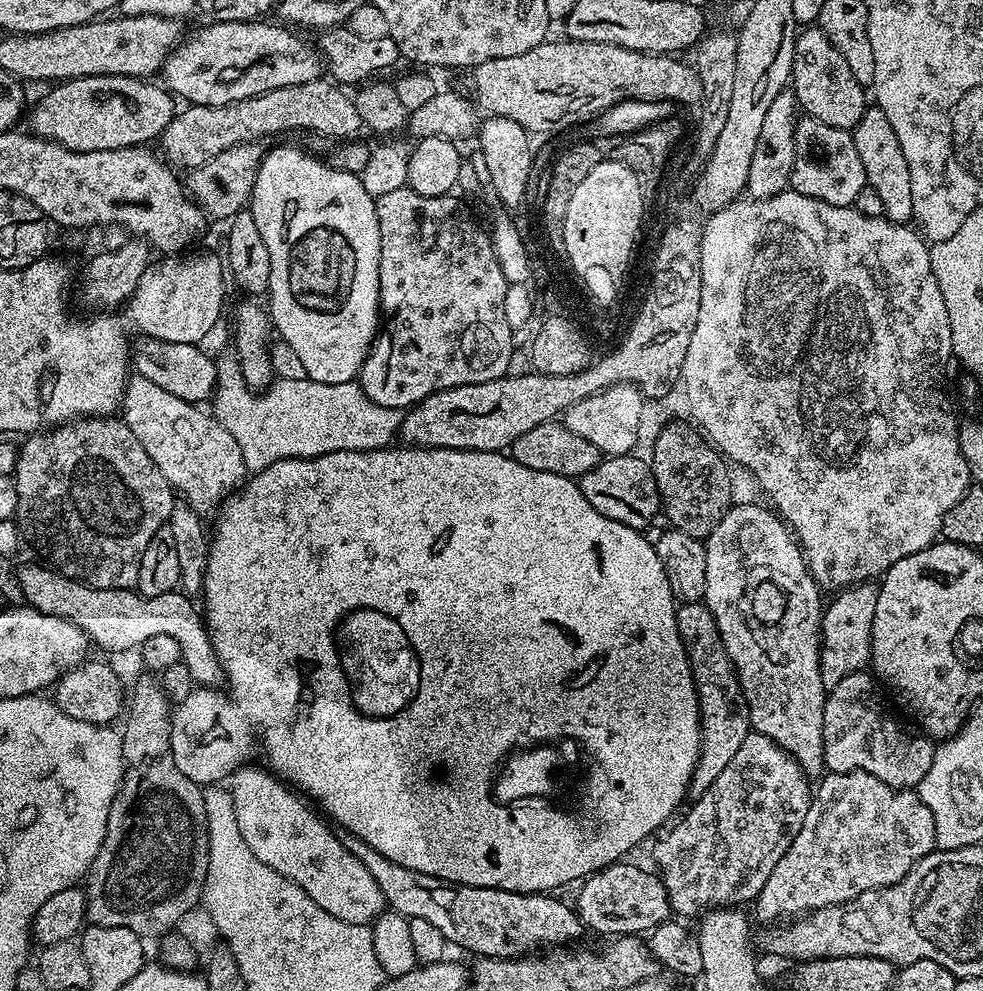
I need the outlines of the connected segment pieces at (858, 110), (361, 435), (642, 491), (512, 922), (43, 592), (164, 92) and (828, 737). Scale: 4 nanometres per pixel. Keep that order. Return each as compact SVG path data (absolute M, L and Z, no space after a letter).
M808 26L792 48L792 85L790 91L796 97L797 105L817 124L847 128L851 130L862 116L866 107L865 85L859 84L850 74L846 60L826 38L819 26Z
M221 363L216 374L214 415L222 422L222 426L226 426L226 430L230 430L230 434L234 434L234 442L238 442L238 450L242 450L244 466L249 473L266 470L266 466L286 458L312 460L316 456L342 450L368 452L371 448L385 448L397 439L402 419L401 409L378 406L378 402L363 392L359 383L323 384L309 379L277 379L263 390L253 390L244 380L239 363L231 363Z
M636 454L601 459L599 464L579 477L578 483L586 502L590 502L598 514L637 530L647 529L647 524L658 516L662 508L652 465L647 459L639 460Z
M346 831L339 833L342 846L370 870L370 875L374 877L374 882L378 882L378 890L382 890L382 898L385 905L391 911L407 916L409 920L422 918L426 922L431 922L442 930L442 934L448 939L449 945L465 948L468 952L476 952L477 957L498 956L503 960L519 958L536 946L562 946L566 940L572 940L579 932L582 932L582 925L579 916L571 907L568 908L560 900L555 900L552 894L537 894L534 892L507 892L501 888L479 888L478 886L466 886L465 884L449 884L446 880L440 880L430 874L422 874L418 870L408 868L405 864L394 862L386 858L374 846L366 846L362 838L351 836Z
M40 586L34 598L40 602L37 610L58 618L66 618L88 635L89 641L108 652L128 652L139 649L140 645L158 634L170 634L180 647L180 659L189 667L193 681L200 686L216 686L225 679L220 660L213 650L212 640L201 613L180 593L173 590L157 596L142 596L139 591L122 588L122 594L86 594L72 598L72 606L60 608L58 594L48 592L48 586Z
M92 75L81 76L78 79L67 80L55 85L52 89L34 108L30 122L32 124L31 131L38 136L43 136L44 139L58 141L59 144L65 145L68 149L75 152L93 152L94 150L110 150L141 147L151 143L152 139L159 139L166 128L175 119L178 113L176 106L177 99L163 86L155 81L147 80L141 77L124 76L124 75Z
M861 670L843 678L838 686L826 692L824 713L822 714L822 746L824 747L824 767L828 772L865 772L874 774L886 786L901 790L915 789L926 778L930 762L934 762L937 745L923 731L911 732L903 728L888 713L884 700L880 697L881 685L871 671Z

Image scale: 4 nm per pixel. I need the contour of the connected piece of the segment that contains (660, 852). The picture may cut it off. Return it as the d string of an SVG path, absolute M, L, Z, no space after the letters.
M755 730L749 732L742 746L738 746L734 758L726 762L726 770L714 778L712 785L701 796L691 801L692 809L681 818L680 824L673 823L659 837L661 840L652 852L673 913L680 918L699 917L717 906L744 906L747 900L748 903L755 901L762 886L766 886L766 878L774 874L774 866L782 862L782 854L790 850L790 842L798 838L798 830L802 830L802 822L806 822L812 793L809 777L804 775L791 754L783 752L762 733Z

